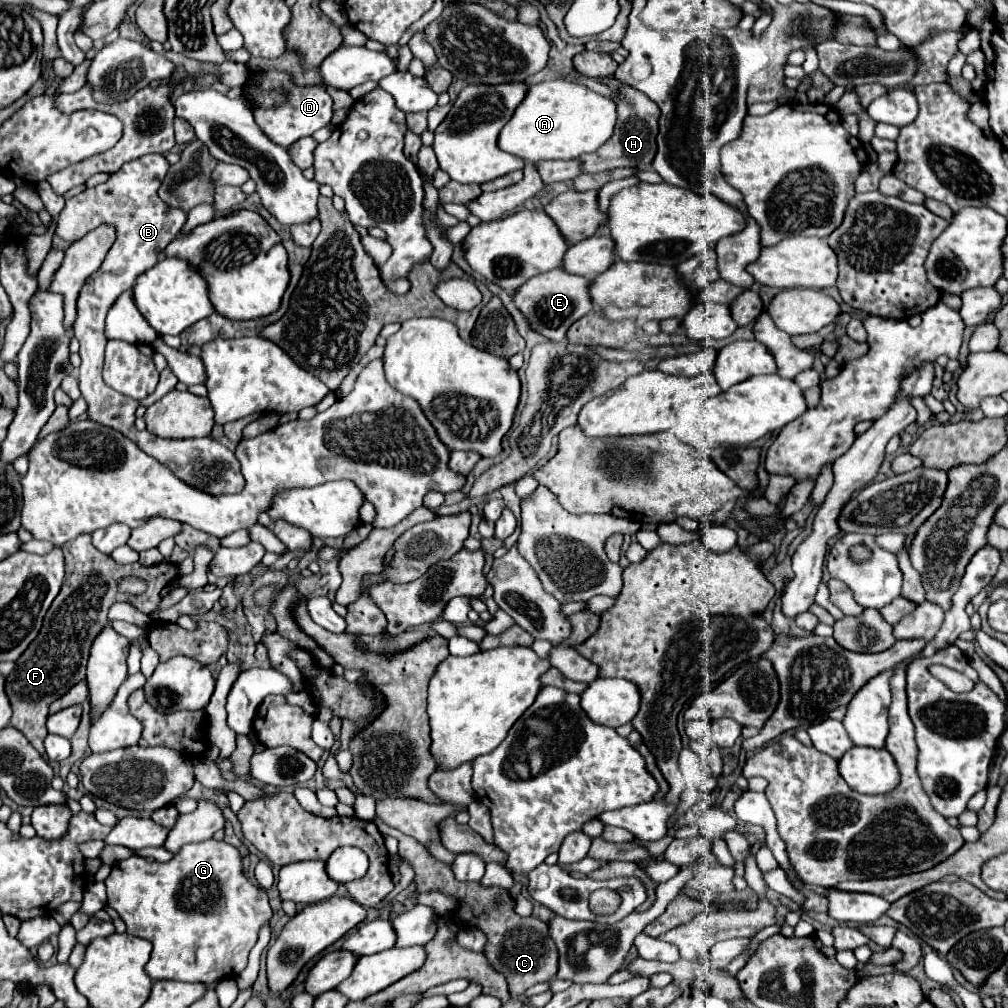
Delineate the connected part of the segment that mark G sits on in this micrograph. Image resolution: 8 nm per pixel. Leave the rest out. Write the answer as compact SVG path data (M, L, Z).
M203 841L185 845L169 863L145 861L137 855L113 865L111 875L105 879L107 905L113 907L127 925L129 935L143 937L153 943L151 959L145 973L153 981L173 979L187 983L215 985L221 977L235 977L247 967L247 957L257 943L259 931L273 917L267 893L251 883L243 873L239 851L225 841Z

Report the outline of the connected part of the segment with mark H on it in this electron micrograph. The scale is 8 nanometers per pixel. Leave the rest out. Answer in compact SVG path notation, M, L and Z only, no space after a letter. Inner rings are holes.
M607 77L605 85L613 91L613 103L617 105L617 123L615 131L601 145L597 151L589 155L581 155L581 171L583 173L601 173L617 167L633 167L633 169L651 169L655 159L655 137L657 137L657 121L659 121L659 107L649 97L645 97L635 87L617 81L617 77Z

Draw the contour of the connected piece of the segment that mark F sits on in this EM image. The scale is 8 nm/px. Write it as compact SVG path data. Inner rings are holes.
M79 535L77 539L73 539L73 543L65 543L61 549L65 553L63 587L61 587L59 595L53 599L37 639L17 659L17 665L7 675L7 683L5 683L5 691L7 691L7 697L13 707L11 725L15 729L19 729L31 741L31 745L37 749L41 756L45 754L43 743L47 737L45 721L47 721L49 705L57 697L65 695L75 683L85 679L89 647L93 645L93 639L101 633L101 627L107 627L109 607L117 601L127 601L133 607L137 607L139 611L151 613L161 601L159 591L165 585L179 579L179 569L175 563L159 563L153 567L145 567L141 563L119 565L109 555L97 551L89 543L89 535ZM125 575L143 577L149 583L147 593L139 595L139 597L119 595L117 581Z

